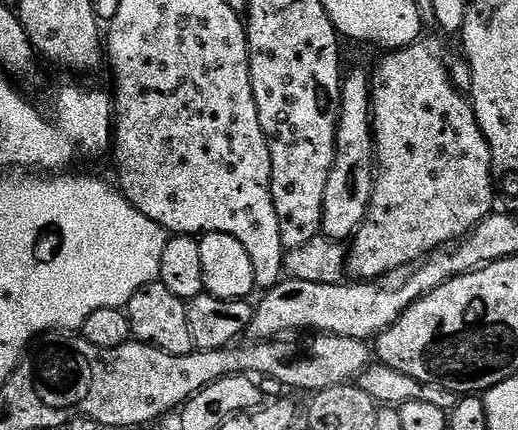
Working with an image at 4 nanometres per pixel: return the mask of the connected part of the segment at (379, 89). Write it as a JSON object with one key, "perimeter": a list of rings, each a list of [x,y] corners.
{"perimeter":[[[419,40],[403,50],[383,53],[378,67],[372,70],[372,125],[376,147],[376,173],[374,175],[374,191],[366,219],[358,226],[358,230],[352,235],[352,241],[348,246],[348,274],[354,280],[383,278],[386,274],[397,274],[413,267],[433,254],[434,251],[439,250],[441,246],[448,246],[465,238],[495,209],[496,178],[492,173],[490,146],[486,143],[486,137],[483,136],[482,130],[478,126],[478,117],[474,115],[474,108],[469,97],[454,85],[451,78],[451,67],[442,59],[441,44],[426,41]]]}

